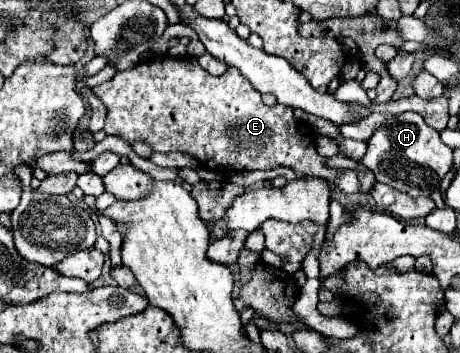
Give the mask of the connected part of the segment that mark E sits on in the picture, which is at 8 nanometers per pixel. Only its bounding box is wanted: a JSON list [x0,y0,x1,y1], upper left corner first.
[93,54,361,194]

